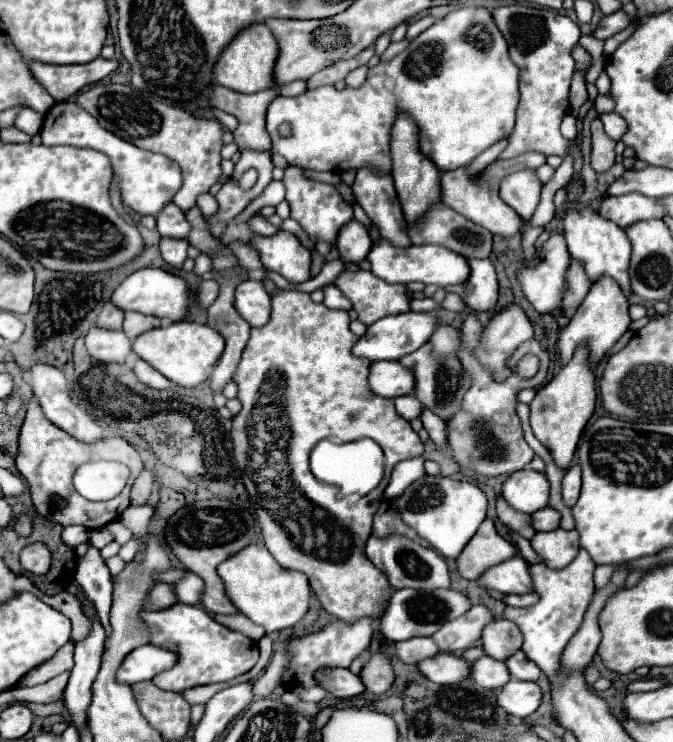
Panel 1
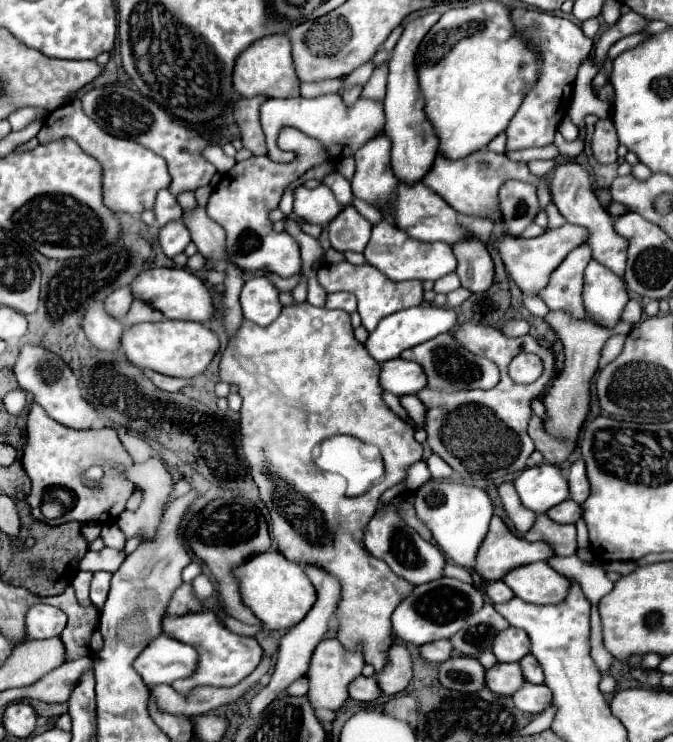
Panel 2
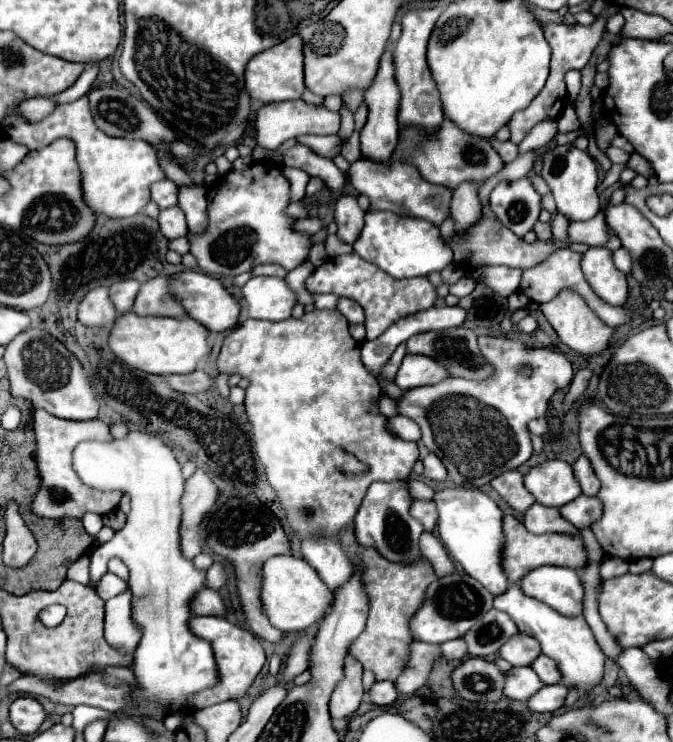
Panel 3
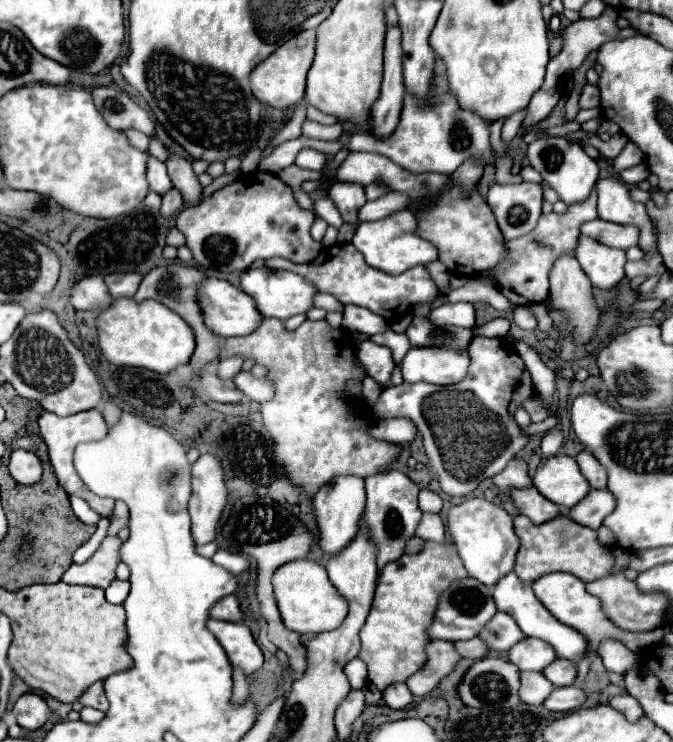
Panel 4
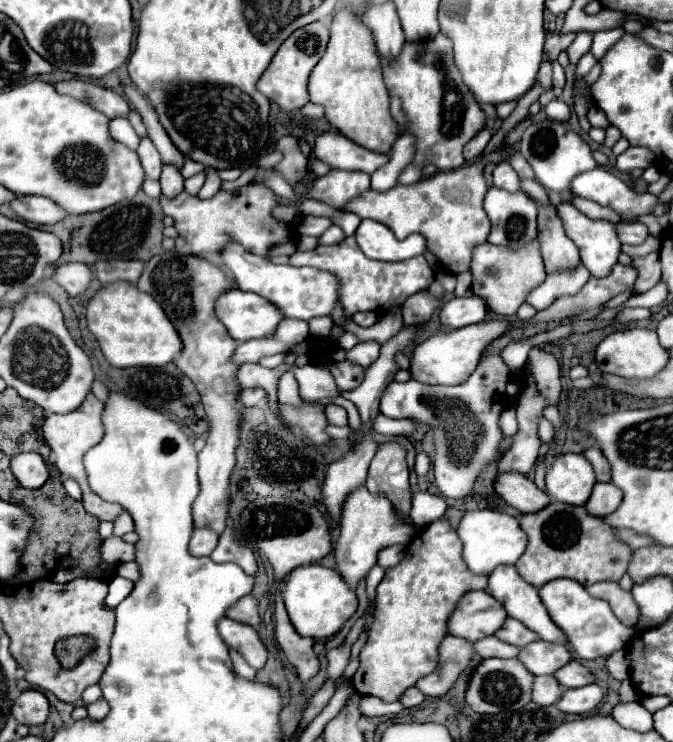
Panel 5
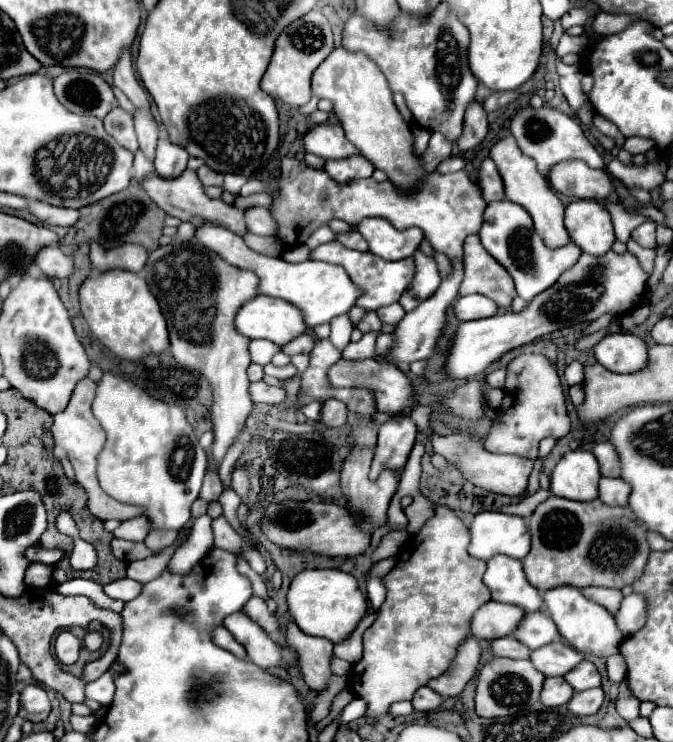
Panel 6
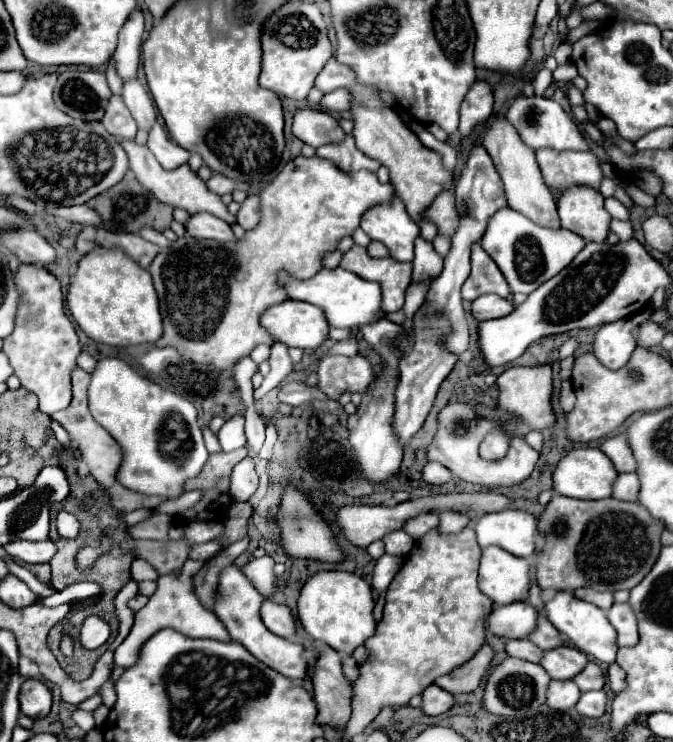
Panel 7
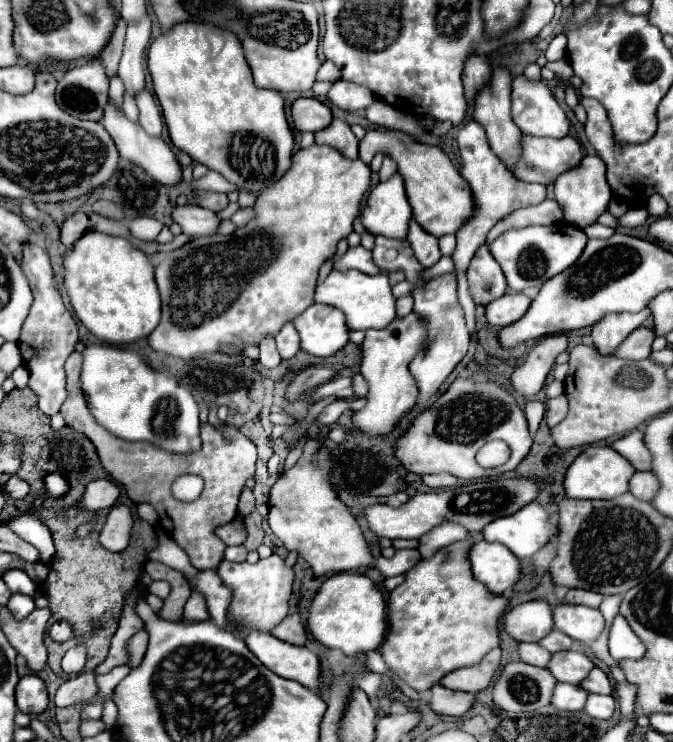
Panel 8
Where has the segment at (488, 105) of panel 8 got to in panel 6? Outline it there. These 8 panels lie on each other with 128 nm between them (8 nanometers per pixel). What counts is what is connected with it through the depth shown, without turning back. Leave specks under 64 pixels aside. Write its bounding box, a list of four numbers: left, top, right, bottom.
[490,138,570,248]

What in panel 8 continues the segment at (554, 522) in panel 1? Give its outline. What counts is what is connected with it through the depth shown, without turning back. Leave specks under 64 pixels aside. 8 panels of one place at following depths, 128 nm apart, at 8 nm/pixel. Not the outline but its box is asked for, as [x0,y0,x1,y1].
[628,472,656,502]

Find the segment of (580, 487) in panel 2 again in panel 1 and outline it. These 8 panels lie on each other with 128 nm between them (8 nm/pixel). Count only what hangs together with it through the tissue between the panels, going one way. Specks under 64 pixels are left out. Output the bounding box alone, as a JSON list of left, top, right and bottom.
[562,466,580,506]

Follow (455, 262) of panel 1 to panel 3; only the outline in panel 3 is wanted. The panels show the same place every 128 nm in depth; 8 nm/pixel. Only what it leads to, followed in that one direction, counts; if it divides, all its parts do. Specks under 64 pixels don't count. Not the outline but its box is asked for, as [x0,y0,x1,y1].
[354,210,452,280]

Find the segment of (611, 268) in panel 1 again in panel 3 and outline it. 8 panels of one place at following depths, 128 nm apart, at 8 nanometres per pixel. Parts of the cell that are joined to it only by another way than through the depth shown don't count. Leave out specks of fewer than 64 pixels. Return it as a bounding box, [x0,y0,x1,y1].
[540,146,632,274]

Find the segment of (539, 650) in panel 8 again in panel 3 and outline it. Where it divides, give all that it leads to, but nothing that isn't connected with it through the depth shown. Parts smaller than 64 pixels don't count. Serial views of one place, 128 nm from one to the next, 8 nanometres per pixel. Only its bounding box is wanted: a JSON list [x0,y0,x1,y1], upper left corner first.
[440,638,468,660]

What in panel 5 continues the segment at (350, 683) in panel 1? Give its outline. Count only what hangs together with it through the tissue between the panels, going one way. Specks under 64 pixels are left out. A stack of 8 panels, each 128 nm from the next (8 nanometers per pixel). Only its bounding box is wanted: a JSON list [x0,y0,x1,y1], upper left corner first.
[400,688,426,708]

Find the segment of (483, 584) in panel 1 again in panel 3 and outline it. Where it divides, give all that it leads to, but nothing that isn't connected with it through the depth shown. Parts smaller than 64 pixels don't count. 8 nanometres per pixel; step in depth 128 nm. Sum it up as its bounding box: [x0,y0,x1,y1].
[520,566,582,616]

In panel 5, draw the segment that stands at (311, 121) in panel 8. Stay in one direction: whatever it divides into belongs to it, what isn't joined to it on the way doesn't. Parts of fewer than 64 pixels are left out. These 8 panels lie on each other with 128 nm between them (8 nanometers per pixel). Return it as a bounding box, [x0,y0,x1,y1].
[314,132,388,174]

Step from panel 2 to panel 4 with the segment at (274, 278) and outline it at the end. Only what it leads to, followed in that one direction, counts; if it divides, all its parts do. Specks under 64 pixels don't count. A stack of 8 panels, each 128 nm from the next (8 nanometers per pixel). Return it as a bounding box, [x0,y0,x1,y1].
[314,294,344,312]

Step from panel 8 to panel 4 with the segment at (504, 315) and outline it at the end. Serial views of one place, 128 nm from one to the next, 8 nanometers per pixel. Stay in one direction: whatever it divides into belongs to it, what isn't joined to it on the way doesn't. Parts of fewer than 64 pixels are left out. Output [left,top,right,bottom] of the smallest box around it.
[430,302,474,328]

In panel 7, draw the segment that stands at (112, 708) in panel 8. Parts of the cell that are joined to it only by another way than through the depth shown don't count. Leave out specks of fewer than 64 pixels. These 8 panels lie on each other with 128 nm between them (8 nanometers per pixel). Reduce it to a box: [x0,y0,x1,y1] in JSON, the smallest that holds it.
[98,678,116,708]

